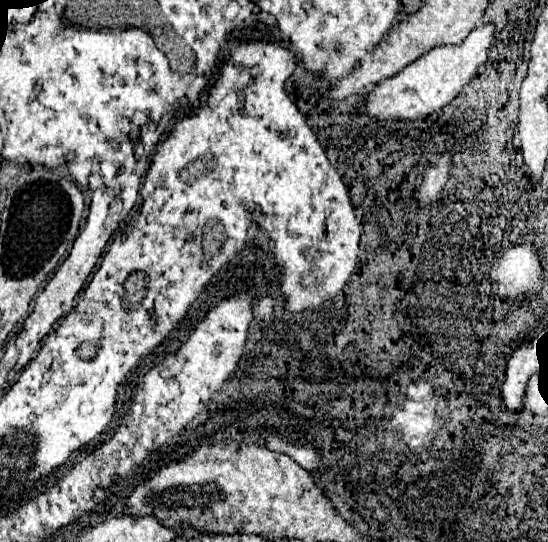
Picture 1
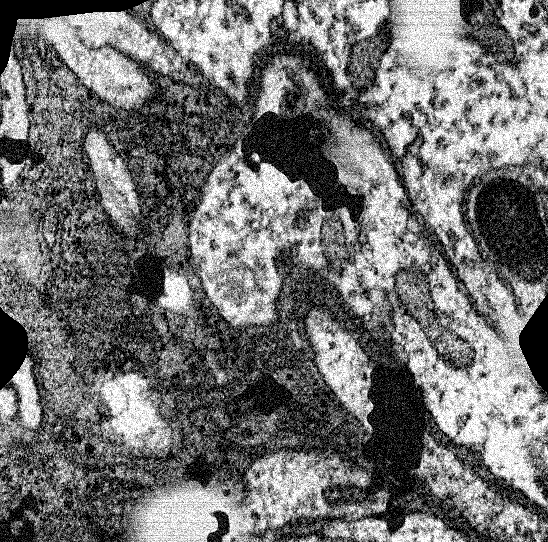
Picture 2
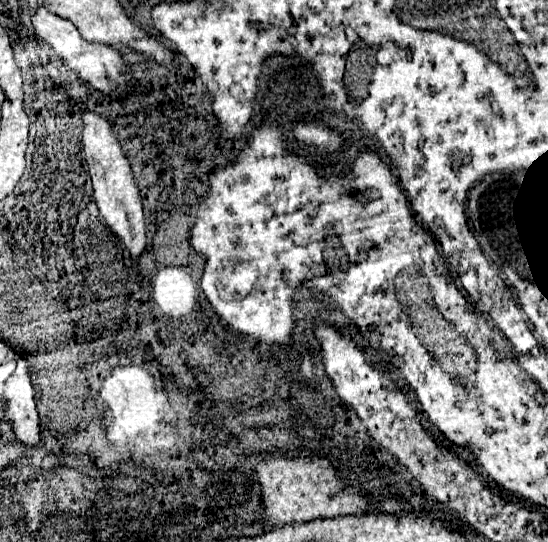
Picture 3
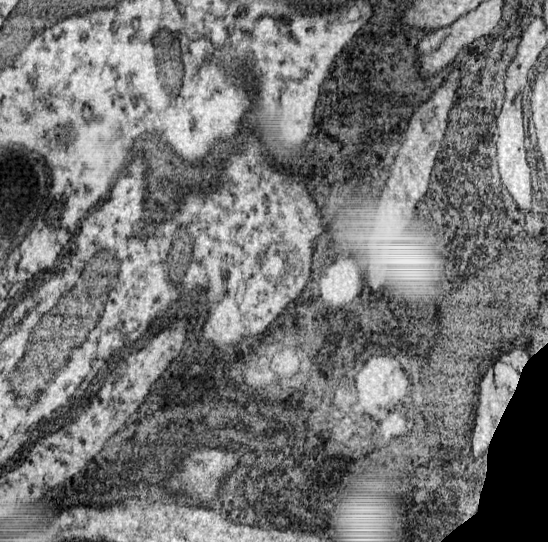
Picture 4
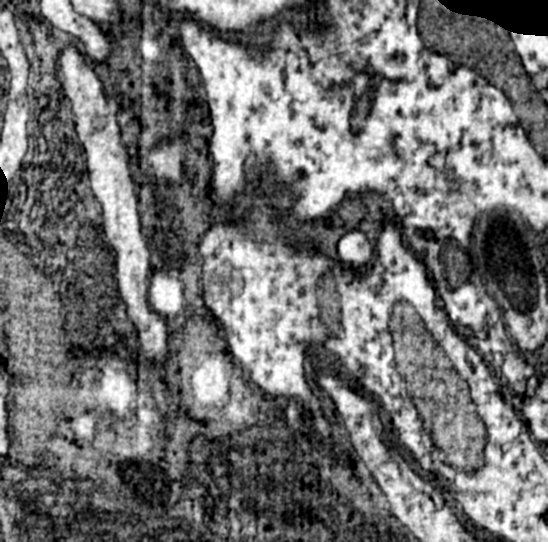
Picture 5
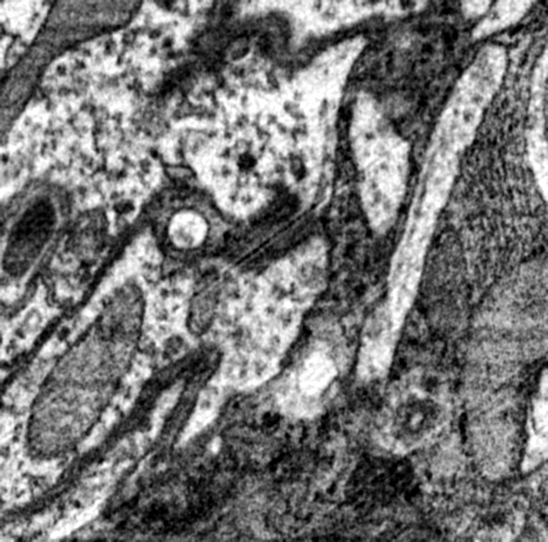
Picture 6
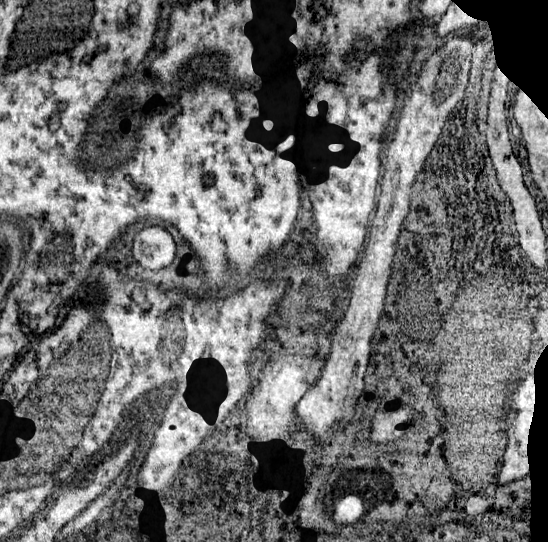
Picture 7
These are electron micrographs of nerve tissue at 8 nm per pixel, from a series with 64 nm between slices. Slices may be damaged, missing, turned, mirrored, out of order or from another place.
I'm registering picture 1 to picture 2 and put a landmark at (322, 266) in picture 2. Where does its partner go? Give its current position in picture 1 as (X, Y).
(225, 266)

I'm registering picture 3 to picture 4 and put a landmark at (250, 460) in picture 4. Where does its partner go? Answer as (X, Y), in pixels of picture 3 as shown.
(256, 474)

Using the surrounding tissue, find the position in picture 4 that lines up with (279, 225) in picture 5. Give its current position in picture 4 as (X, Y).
(236, 199)

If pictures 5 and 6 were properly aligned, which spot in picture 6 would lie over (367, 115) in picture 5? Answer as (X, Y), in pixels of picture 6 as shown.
(186, 96)

